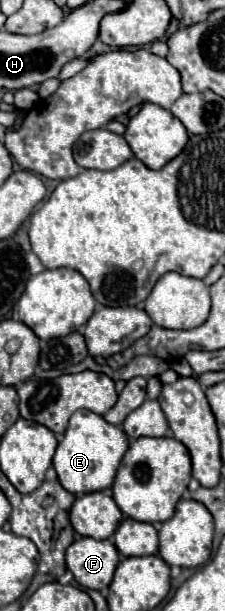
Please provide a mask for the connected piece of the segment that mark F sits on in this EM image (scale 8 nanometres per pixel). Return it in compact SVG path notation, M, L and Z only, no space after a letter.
M82 537L78 541L74 541L68 549L66 549L66 567L72 571L74 579L78 585L86 587L86 589L96 589L96 591L104 591L112 577L114 577L114 571L116 571L116 565L118 565L118 551L116 547L104 539L104 541L96 541L92 537Z

